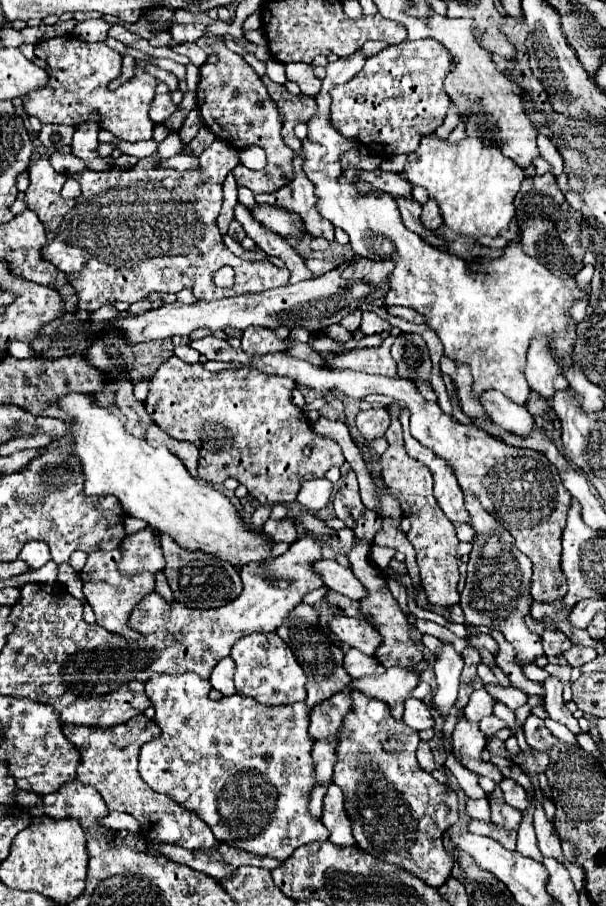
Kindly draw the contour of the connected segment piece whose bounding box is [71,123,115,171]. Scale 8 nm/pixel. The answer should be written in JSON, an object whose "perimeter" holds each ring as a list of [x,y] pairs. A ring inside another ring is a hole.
{"perimeter":[[[91,123],[81,125],[73,135],[71,149],[73,149],[73,155],[77,155],[81,161],[85,161],[87,169],[107,171],[113,167],[115,159],[113,157],[99,157],[99,153],[97,153],[97,131],[99,131],[97,125],[91,125]]]}

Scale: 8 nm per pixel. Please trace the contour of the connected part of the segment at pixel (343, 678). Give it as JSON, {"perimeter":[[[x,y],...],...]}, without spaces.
{"perimeter":[[[299,603],[287,619],[277,627],[275,631],[295,653],[299,665],[303,667],[307,675],[307,705],[313,709],[319,701],[325,701],[327,697],[347,689],[351,683],[351,677],[343,669],[343,649],[341,645],[333,643],[333,639],[327,635],[327,631],[319,625],[319,611],[307,603]]]}

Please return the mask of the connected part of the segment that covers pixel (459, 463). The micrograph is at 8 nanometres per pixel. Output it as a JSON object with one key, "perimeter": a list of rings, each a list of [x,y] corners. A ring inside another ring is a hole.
{"perimeter":[[[213,335],[191,341],[191,349],[207,359],[215,361],[239,361],[243,365],[257,367],[265,373],[285,375],[293,381],[309,387],[315,393],[341,391],[353,399],[363,399],[365,395],[393,395],[411,411],[411,435],[425,447],[433,449],[443,457],[453,469],[461,489],[471,489],[481,505],[497,519],[509,533],[515,537],[515,545],[533,561],[533,587],[531,595],[535,601],[555,601],[563,599],[567,593],[567,581],[561,571],[561,531],[567,519],[567,509],[571,495],[563,487],[555,465],[543,457],[543,453],[533,449],[511,447],[503,441],[497,441],[487,431],[477,429],[475,425],[463,425],[455,417],[441,411],[435,401],[427,401],[417,385],[407,379],[391,379],[383,375],[369,375],[359,371],[337,371],[337,369],[319,369],[307,361],[295,359],[287,353],[271,353],[257,357],[257,363],[251,363],[251,355],[245,355],[243,349],[233,349],[225,339]]]}

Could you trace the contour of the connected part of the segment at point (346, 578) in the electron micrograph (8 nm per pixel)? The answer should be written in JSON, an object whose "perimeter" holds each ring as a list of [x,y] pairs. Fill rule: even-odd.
{"perimeter":[[[321,559],[313,567],[323,577],[325,585],[329,589],[333,589],[333,591],[337,591],[337,593],[341,593],[341,595],[345,595],[349,599],[355,599],[355,601],[367,597],[367,591],[363,587],[363,583],[353,575],[351,569],[341,567],[337,561]]]}

